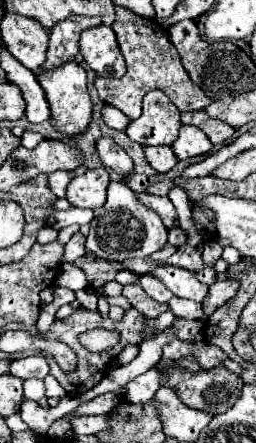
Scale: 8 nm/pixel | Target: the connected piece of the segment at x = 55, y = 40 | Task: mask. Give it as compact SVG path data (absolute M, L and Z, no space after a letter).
M70 16L50 29L50 43L44 61L44 69L52 69L62 65L64 61L78 55L78 35L82 29L90 29L100 25L100 17Z

